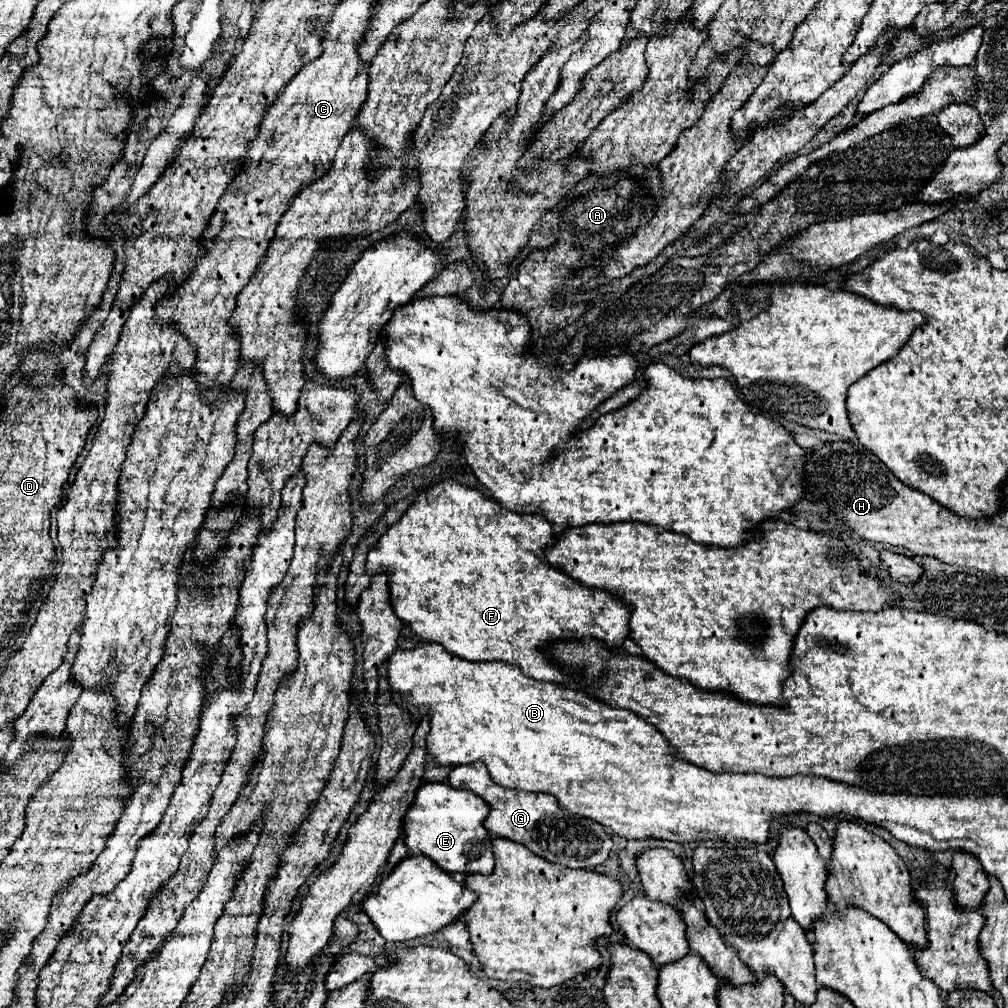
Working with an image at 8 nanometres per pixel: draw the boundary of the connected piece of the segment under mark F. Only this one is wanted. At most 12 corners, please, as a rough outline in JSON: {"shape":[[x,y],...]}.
{"shape":[[455,480],[369,550],[399,620],[569,682],[557,638],[629,608],[551,566],[551,524]]}

